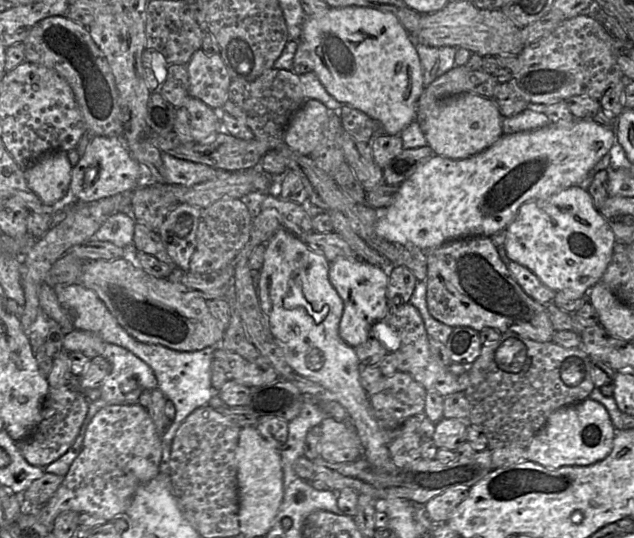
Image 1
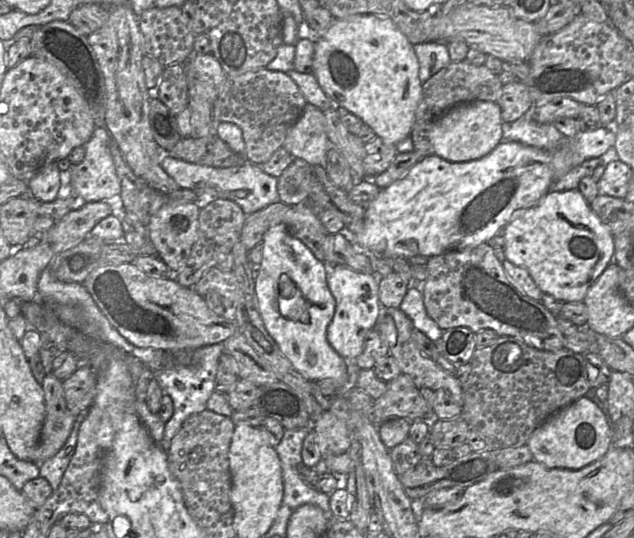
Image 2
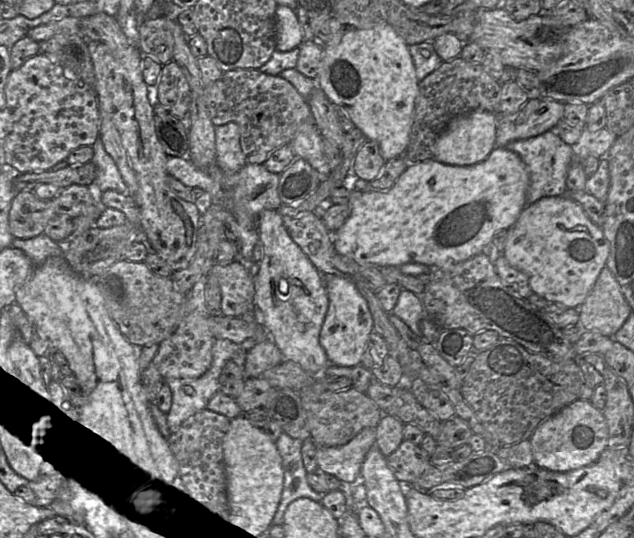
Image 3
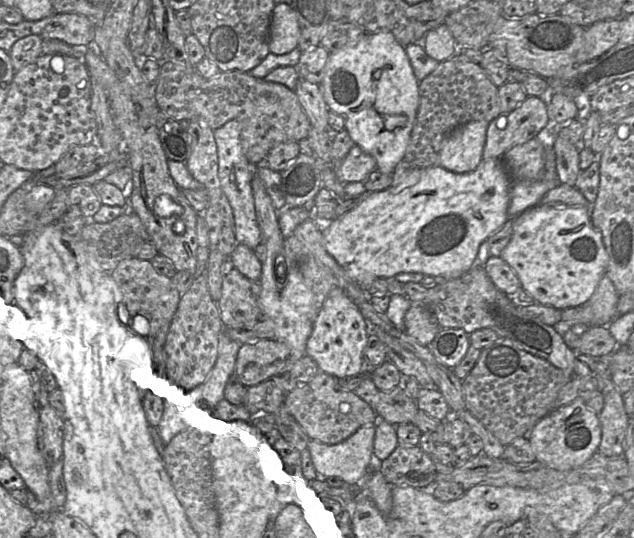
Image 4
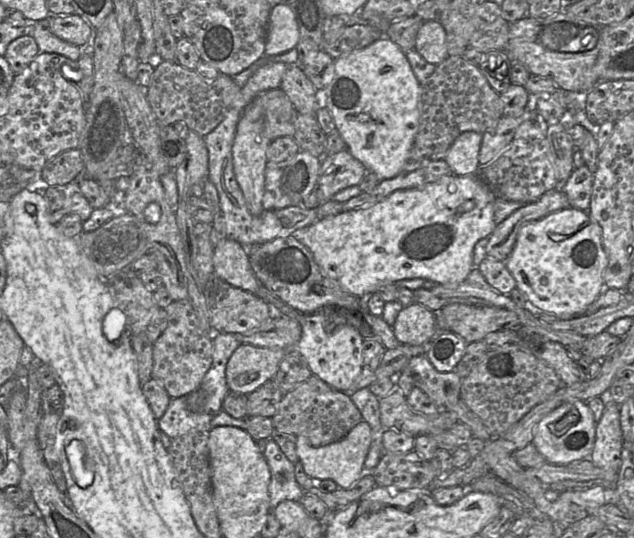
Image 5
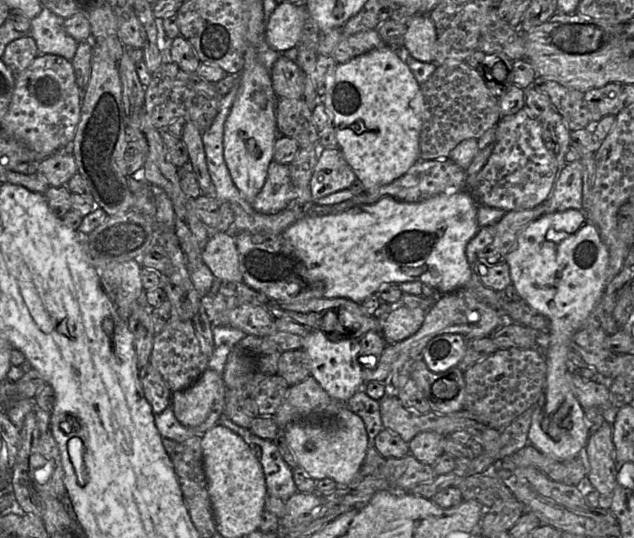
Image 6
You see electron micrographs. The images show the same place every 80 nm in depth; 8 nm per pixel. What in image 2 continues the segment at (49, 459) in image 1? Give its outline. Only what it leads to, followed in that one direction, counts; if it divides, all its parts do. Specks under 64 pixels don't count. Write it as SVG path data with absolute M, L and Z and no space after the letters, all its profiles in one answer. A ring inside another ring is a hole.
M50 372L46 374L42 388L46 416L34 450L34 463L40 464L53 457L67 441L76 416L66 406L63 381Z

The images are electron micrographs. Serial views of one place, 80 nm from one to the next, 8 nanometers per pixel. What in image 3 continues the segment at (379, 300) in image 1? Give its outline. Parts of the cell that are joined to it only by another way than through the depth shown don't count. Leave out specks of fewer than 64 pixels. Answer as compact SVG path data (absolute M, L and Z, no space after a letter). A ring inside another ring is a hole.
M341 276L325 278L329 305L321 327L319 342L331 364L337 366L357 366L361 364L363 353L373 331L373 316L366 299L358 291L354 282Z

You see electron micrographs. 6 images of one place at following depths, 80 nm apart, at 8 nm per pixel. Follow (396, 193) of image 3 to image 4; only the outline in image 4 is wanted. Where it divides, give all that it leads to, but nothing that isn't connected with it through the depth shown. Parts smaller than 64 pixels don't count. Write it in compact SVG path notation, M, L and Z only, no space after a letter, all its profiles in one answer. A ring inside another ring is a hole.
M499 158L483 159L480 165L470 173L455 173L440 165L427 168L415 168L398 186L380 192L366 193L359 197L359 203L341 217L336 217L323 225L323 244L347 274L362 288L369 286L376 278L395 277L399 273L414 272L443 279L455 279L469 271L477 262L479 246L499 230L509 219L508 207L513 179Z

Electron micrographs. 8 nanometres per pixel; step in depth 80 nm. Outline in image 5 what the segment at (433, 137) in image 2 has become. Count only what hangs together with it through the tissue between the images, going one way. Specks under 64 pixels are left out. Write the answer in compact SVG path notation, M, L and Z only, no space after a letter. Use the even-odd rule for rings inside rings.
M474 131L463 132L456 138L444 159L454 175L476 174L482 138L483 134Z

